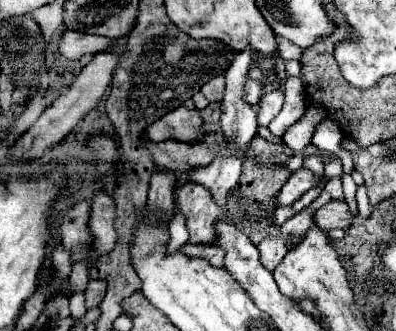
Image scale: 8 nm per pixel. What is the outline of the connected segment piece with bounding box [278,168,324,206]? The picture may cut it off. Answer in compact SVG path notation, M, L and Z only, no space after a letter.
M306 168L296 170L296 172L288 178L288 182L284 184L284 188L280 190L280 194L278 194L278 204L280 204L280 206L288 206L288 204L296 202L296 200L298 200L302 194L306 194L310 188L320 186L322 180L324 180L324 176L316 178L316 176L314 176L310 170L306 170Z

